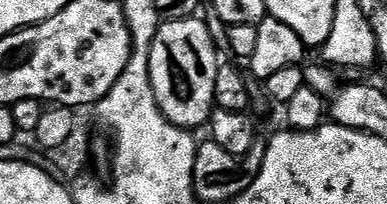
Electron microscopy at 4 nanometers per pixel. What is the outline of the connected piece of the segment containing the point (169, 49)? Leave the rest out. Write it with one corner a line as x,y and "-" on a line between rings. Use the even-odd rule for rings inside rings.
194,18
179,22
167,20
162,23
151,46
149,81
153,87
159,110
172,124
190,130
204,129
208,125
209,115
213,113
215,107
213,99
215,98
215,74
218,63
219,53
213,44
213,38
208,32
208,26
204,19

